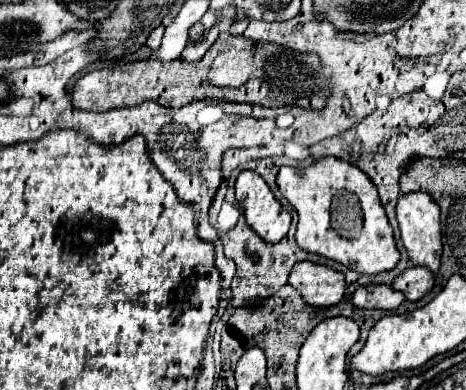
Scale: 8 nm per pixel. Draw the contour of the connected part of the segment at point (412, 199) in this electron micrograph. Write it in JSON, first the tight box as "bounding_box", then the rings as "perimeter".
{"bounding_box":[396,192,442,274],"perimeter":[[[410,192],[402,194],[396,204],[396,218],[400,224],[402,244],[414,266],[426,266],[434,274],[440,268],[442,256],[442,230],[440,230],[440,208],[426,192]]]}

